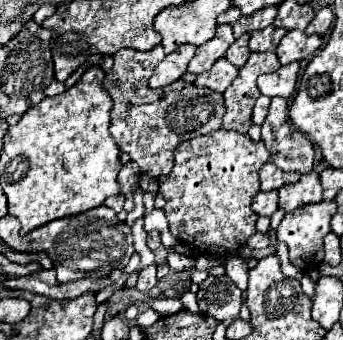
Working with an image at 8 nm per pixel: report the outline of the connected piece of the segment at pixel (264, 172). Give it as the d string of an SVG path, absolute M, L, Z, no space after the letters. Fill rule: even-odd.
M271 162L263 164L263 168L259 170L259 176L261 176L261 190L277 190L277 188L281 188L285 184L291 184L291 182L299 180L299 174L283 172Z

